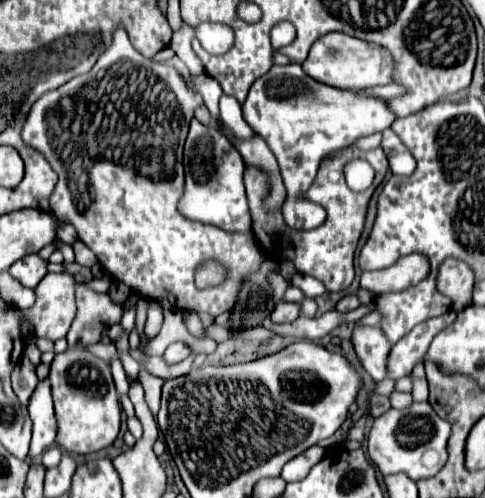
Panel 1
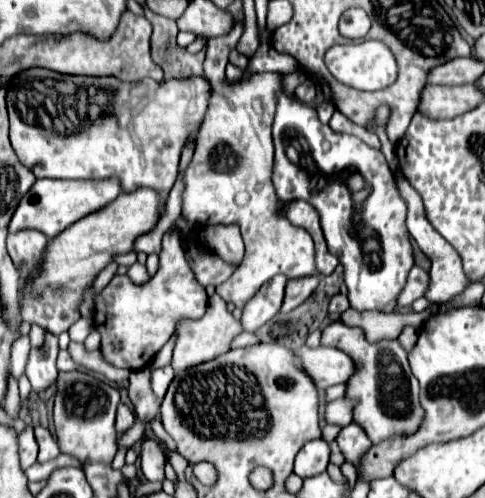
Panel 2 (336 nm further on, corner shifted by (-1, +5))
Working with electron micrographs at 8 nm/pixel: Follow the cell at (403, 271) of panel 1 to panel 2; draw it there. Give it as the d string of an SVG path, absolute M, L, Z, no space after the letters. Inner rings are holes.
M397 174L397 188L399 194L403 196L405 204L407 204L407 230L411 234L413 240L417 240L417 246L421 248L423 254L429 254L431 258L431 270L429 270L429 288L425 290L425 298L431 304L445 304L449 302L453 296L461 294L463 288L469 284L469 280L463 274L461 268L461 260L459 254L451 248L451 244L447 244L447 240L443 240L443 236L439 232L435 232L435 228L429 224L427 216L425 216L425 208L421 202L421 196L411 188L411 184L407 180L403 180L401 174Z

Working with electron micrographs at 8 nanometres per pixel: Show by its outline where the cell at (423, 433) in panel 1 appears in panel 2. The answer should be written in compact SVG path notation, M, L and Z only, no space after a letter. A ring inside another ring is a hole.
M331 322L323 330L321 342L323 346L343 350L357 362L357 372L347 382L347 396L359 400L353 410L353 420L365 428L373 444L381 444L397 436L409 436L421 428L425 412L419 404L419 382L409 368L407 352L397 340L381 340L371 344L359 328L351 328L343 322Z

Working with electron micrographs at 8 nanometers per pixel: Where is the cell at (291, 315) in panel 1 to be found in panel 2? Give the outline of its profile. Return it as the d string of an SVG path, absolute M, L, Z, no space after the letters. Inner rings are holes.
M317 276L289 280L287 282L287 288L285 288L285 300L283 300L281 312L291 312L299 304L303 304L313 294L313 290L317 288L317 284L319 284L319 278Z

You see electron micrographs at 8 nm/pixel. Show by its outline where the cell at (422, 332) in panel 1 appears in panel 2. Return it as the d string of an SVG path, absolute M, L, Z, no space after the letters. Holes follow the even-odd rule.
M303 346L297 350L297 356L301 358L305 372L315 380L315 386L319 390L327 390L329 386L347 382L357 370L355 360L351 360L351 356L337 348Z

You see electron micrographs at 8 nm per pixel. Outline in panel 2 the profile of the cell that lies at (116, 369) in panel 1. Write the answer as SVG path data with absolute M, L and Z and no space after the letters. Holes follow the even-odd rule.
M159 415L155 416L150 421L150 426L153 433L159 440L163 440L170 450L176 451L176 444L174 440L163 429L163 425L161 423Z

